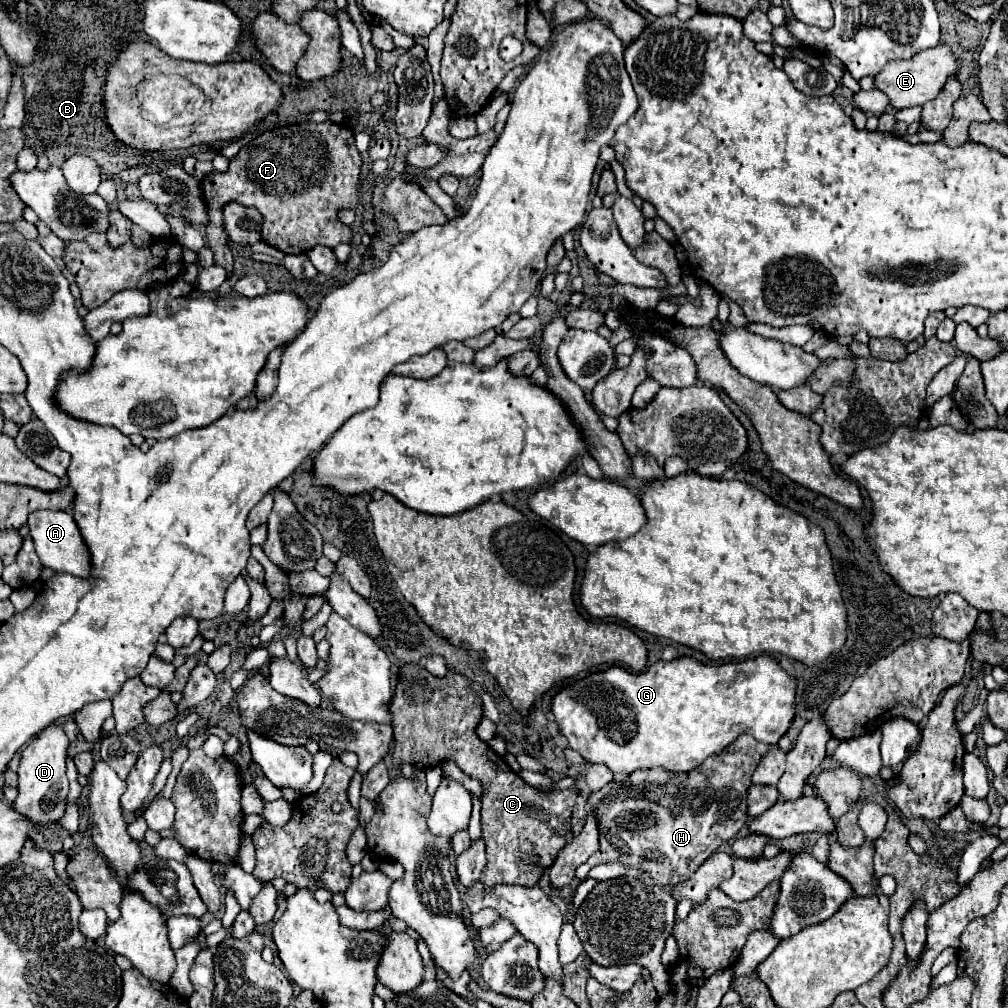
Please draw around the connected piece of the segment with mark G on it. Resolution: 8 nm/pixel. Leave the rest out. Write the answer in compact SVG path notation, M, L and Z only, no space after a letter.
M762 654L756 658L748 658L748 660L740 660L740 662L724 662L724 664L702 664L694 658L676 658L672 662L656 662L650 666L650 670L634 674L628 672L620 666L612 666L604 672L598 674L590 674L584 680L578 680L576 684L562 688L554 700L552 700L552 714L556 718L556 722L560 724L560 732L568 738L568 744L572 750L580 752L584 756L586 762L592 764L606 764L614 774L632 774L636 770L652 770L652 768L664 768L668 772L688 772L698 768L708 756L712 756L714 752L722 752L728 744L732 744L740 734L750 734L752 738L756 738L762 744L778 744L778 740L788 732L790 722L794 718L794 706L796 706L796 678L790 676L786 670L780 668L780 664L776 662L776 658Z

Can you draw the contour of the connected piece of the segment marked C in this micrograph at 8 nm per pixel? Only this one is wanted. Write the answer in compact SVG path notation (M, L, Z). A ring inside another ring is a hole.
M400 664L398 670L398 684L394 690L394 698L390 704L392 714L392 728L394 728L394 746L390 748L392 762L398 768L400 762L408 762L412 766L428 768L440 764L444 758L452 758L458 768L476 778L482 784L481 824L482 838L486 842L486 866L480 874L480 882L486 886L492 884L520 884L520 886L534 886L548 864L552 864L554 856L560 848L570 840L570 816L576 804L576 786L570 790L558 790L552 794L538 794L530 788L518 774L514 774L502 756L492 752L492 748L476 736L476 726L482 720L482 700L472 690L472 682L460 674L448 674L444 678L432 676L426 668L418 664Z

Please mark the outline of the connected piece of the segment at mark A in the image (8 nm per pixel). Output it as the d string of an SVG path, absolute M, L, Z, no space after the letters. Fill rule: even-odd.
M38 510L28 516L28 528L30 536L36 546L36 554L42 562L42 566L52 568L54 572L66 572L72 576L88 578L90 576L90 562L88 562L88 552L84 548L80 530L76 528L76 522L72 520L72 514L66 510Z

